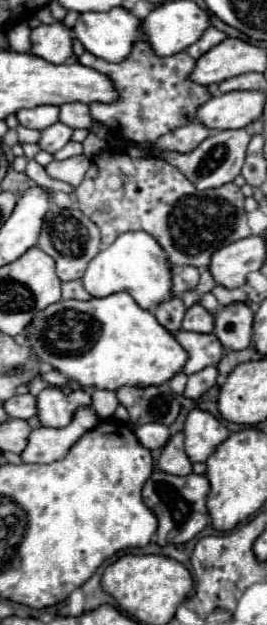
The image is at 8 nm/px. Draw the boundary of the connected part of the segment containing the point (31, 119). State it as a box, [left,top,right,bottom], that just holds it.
[16,106,58,130]

